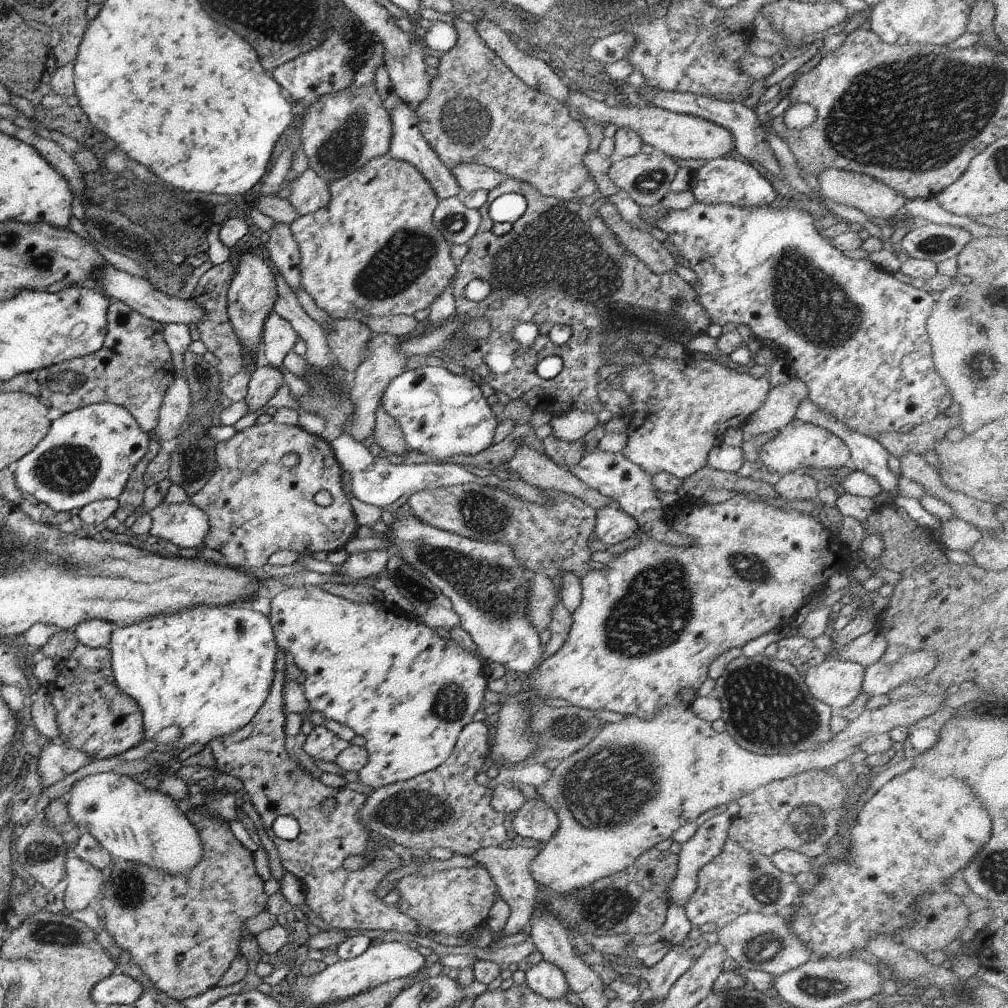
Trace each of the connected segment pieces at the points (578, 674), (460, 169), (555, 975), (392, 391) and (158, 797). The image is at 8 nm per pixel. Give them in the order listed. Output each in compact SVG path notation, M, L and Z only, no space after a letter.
M741 494L730 497L722 504L710 504L704 508L683 506L679 507L678 511L665 512L665 515L671 524L671 529L676 529L684 537L690 537L691 541L696 541L697 544L690 548L670 546L638 531L635 536L642 537L639 546L629 552L619 554L618 560L607 563L610 568L591 570L580 579L583 597L580 606L571 615L573 623L567 639L553 655L544 658L544 661L528 675L527 688L520 689L518 693L520 697L525 698L527 706L531 707L533 711L540 708L546 698L564 698L570 705L581 709L603 708L618 712L622 716L634 715L643 719L654 718L664 705L678 703L679 705L690 706L693 701L689 703L677 701L678 692L682 688L696 688L698 691L702 683L709 678L708 666L716 660L719 654L735 646L742 647L749 640L758 638L761 634L774 630L774 628L790 625L797 612L808 602L808 598L812 596L813 592L822 588L825 582L837 571L849 570L849 564L852 563L853 552L842 546L837 537L814 516L801 513L796 509L779 510L770 504L760 502L760 500L750 500Z
M460 162L453 166L453 175L464 194L474 192L474 190L490 190L497 184L502 183L504 176L497 170L482 163Z
M550 961L538 962L526 971L529 989L547 999L566 997L569 984L562 967Z
M443 365L407 370L388 383L380 405L400 423L406 447L410 450L424 452L434 460L446 460L458 454L476 454L493 445L494 431L498 426L496 415L488 399L482 395L475 376L468 371L464 375L458 375L448 371Z
M103 772L76 781L67 794L69 816L80 832L90 832L112 858L144 863L159 871L185 873L201 859L201 838L191 820L176 808L178 801L144 788L130 776Z

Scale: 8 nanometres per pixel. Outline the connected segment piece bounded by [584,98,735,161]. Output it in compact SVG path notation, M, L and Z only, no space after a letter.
M586 98L586 114L596 120L605 120L617 127L632 129L640 133L643 144L651 144L656 152L662 152L672 158L694 160L714 160L728 155L735 148L732 133L714 121L703 119L696 115L675 113L648 104L645 108L633 108L628 102L622 102L618 108L608 108L604 102L594 102L594 98Z

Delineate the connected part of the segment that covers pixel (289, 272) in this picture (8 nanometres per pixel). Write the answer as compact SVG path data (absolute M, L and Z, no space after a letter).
M277 223L269 231L270 239L266 246L269 250L270 266L276 267L286 279L287 285L295 290L301 285L300 251L293 237L290 223Z

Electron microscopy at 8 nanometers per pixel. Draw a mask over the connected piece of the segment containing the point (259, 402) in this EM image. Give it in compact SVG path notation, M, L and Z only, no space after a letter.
M261 363L260 366L250 372L249 383L246 393L246 404L248 413L256 412L264 408L276 392L283 385L282 373L274 369L268 363Z

